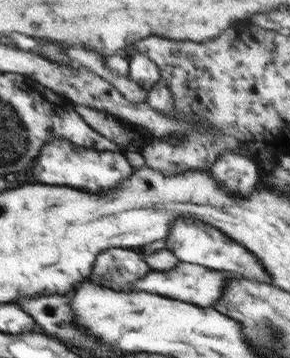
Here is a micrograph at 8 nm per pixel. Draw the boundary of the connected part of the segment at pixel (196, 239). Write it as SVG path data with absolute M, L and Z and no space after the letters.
M176 219L166 247L175 253L179 261L194 263L212 270L234 272L242 278L273 284L273 278L253 251L246 249L240 242L226 236L222 231L212 226L204 226L198 220Z

